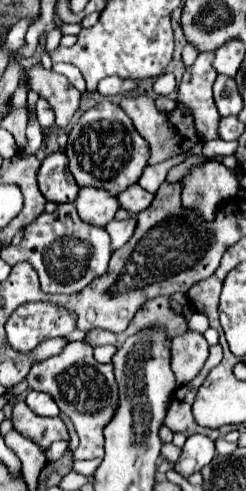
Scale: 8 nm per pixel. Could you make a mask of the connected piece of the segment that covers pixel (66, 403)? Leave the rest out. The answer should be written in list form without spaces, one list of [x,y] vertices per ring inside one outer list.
[[[58,354],[50,360],[34,362],[26,382],[32,390],[44,390],[48,392],[58,408],[74,422],[74,428],[80,436],[80,446],[74,450],[76,460],[84,458],[102,458],[104,456],[104,424],[108,424],[108,418],[112,418],[112,412],[116,410],[116,380],[110,364],[96,366],[96,360],[92,354]]]

